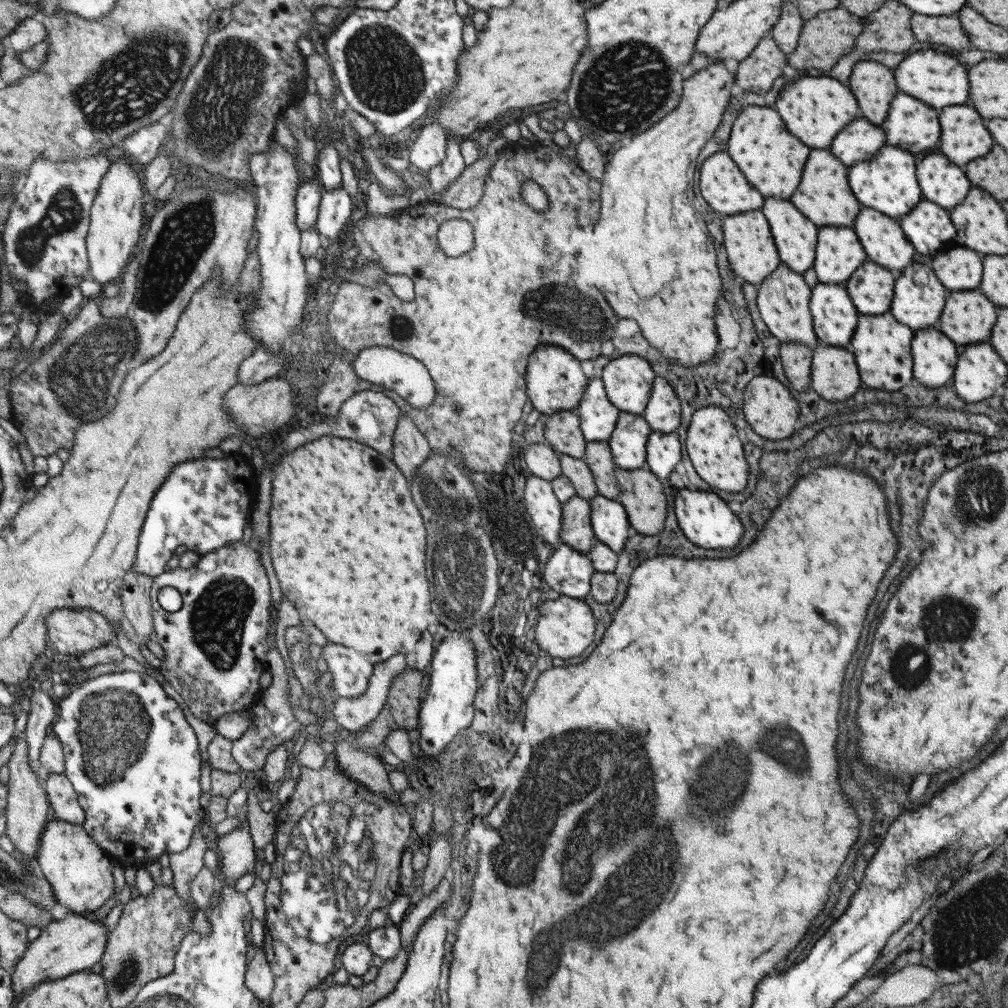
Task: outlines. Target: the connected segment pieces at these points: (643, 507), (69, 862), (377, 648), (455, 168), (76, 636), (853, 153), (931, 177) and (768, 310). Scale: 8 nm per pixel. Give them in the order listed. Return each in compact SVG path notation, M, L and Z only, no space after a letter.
M617 466L615 473L620 486L620 494L617 500L625 506L632 530L645 535L655 535L662 532L666 516L671 511L671 499L664 493L664 482L658 479L646 467L636 470L626 470Z
M53 819L44 826L37 858L42 874L55 895L57 903L76 915L91 914L100 909L115 894L113 860L100 850L83 825Z
M329 435L316 442L308 442L298 452L286 454L280 466L276 468L276 478L272 482L272 510L270 510L269 526L270 556L280 583L282 596L292 600L298 612L308 616L310 618L308 623L312 622L318 626L328 642L354 648L356 652L368 658L373 665L386 662L388 658L396 657L398 654L406 655L414 650L422 632L426 632L430 624L428 620L424 620L431 613L430 582L426 576L426 528L424 528L424 518L408 490L408 482L392 460L378 454L370 446L364 446L360 442L346 438Z
M456 135L447 137L447 155L442 163L432 167L426 172L430 181L432 193L440 193L446 189L446 185L450 184L454 179L460 176L465 169L465 162L460 150L460 144L464 139Z
M60 608L48 618L48 640L62 658L113 644L117 624L90 609Z
M864 118L850 122L832 142L830 152L844 164L854 166L872 157L886 143L886 134L881 126L870 126Z
M929 153L916 166L916 176L924 199L952 211L973 187L965 171L942 153Z
M780 262L778 268L757 286L758 310L772 336L776 336L781 343L800 342L810 346L813 351L821 344L818 335L814 332L809 307L811 294L812 291L803 275L790 270L784 262Z

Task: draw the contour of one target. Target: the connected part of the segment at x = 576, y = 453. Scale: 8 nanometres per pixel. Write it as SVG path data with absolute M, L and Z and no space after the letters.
M558 410L546 419L544 436L546 444L554 451L582 459L585 456L587 441L580 429L580 419L576 411Z

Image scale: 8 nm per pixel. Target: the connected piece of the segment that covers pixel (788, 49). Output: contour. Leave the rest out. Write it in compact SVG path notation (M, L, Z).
M784 2L780 18L770 30L776 45L784 54L790 55L796 50L798 40L800 40L800 32L802 32L802 24L804 24L804 19L800 15L798 7Z

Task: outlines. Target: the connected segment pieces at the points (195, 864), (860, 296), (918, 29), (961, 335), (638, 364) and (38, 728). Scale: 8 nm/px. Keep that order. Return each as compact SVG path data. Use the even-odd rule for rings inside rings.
M200 825L194 830L192 840L184 852L168 853L170 868L173 871L173 886L176 888L175 894L187 903L188 912L194 914L200 910L195 905L190 893L190 882L196 878L196 874L204 866L203 856L208 849L208 844L204 841Z
M866 260L843 285L859 313L876 316L890 310L896 275L897 273Z
M912 14L912 33L926 47L950 48L954 51L970 50L970 35L964 31L958 16L928 16Z
M979 289L948 292L938 329L957 346L988 342L997 306Z
M629 354L612 359L601 376L606 395L621 411L642 415L652 392L656 373L646 359Z
M34 690L30 696L30 712L28 712L28 720L25 732L22 734L26 744L28 744L28 760L30 760L30 768L36 774L36 780L43 784L46 778L46 772L40 763L40 748L44 742L44 738L48 735L48 728L51 728L56 719L56 711L58 711L57 700L52 696L51 692L43 690Z

